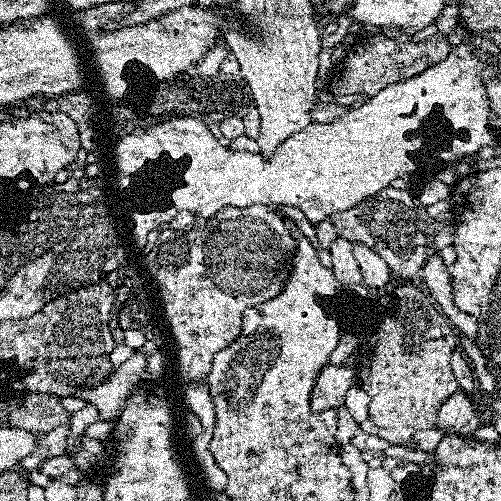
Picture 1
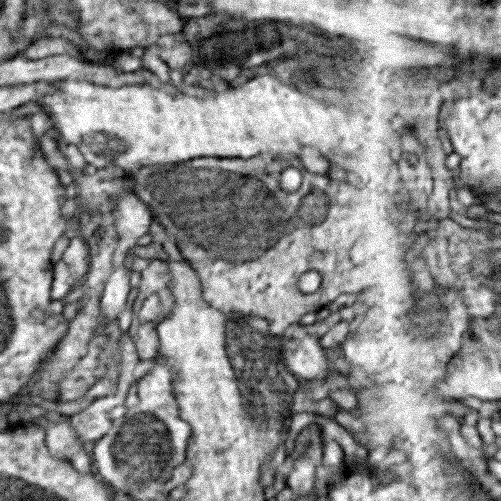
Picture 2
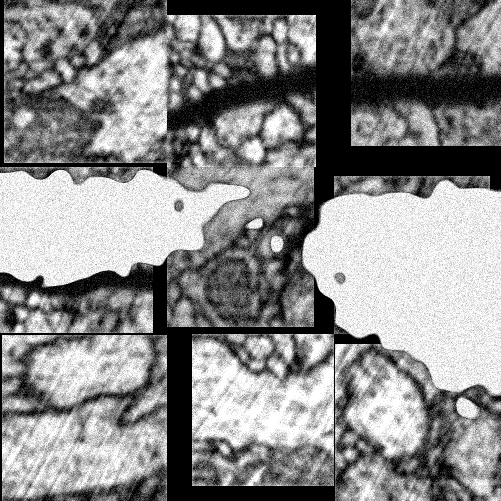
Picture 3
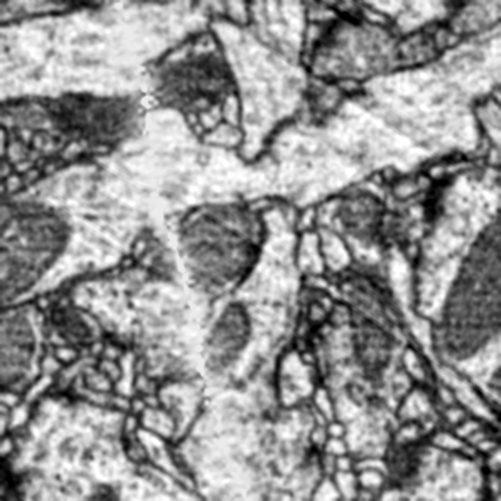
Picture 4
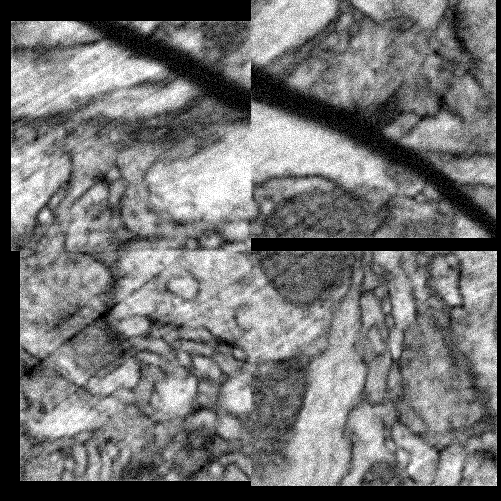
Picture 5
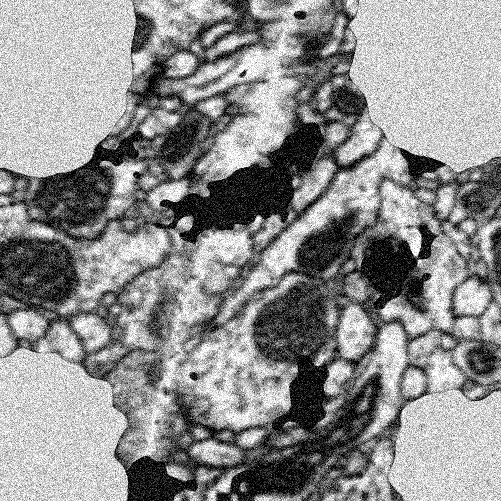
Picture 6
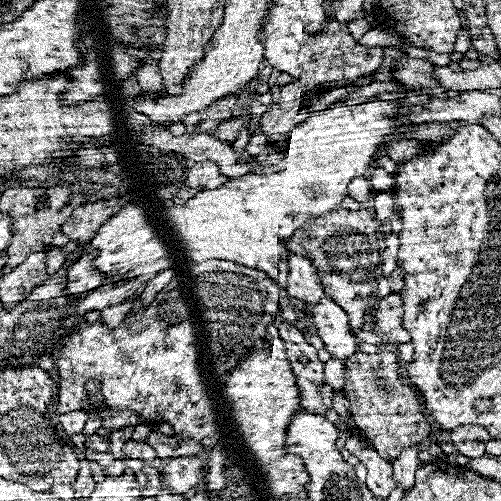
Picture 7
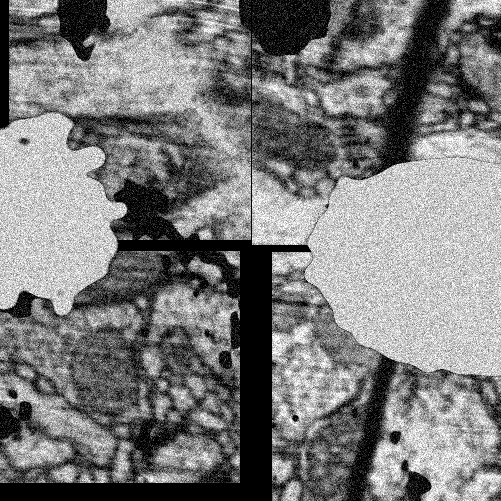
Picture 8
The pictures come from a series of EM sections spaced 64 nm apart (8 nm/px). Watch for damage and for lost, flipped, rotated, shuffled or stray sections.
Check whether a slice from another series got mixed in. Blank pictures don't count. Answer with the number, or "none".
6

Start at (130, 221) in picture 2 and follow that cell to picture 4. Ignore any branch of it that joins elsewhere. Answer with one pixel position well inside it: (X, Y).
(309, 260)

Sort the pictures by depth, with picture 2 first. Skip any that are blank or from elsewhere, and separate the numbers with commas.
2, 5, 7, 8, 3, 1, 4

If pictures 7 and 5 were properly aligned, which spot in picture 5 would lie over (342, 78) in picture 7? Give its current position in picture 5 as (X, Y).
(415, 95)

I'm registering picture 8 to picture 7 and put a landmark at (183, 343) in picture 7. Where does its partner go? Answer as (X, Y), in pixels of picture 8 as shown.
(284, 348)

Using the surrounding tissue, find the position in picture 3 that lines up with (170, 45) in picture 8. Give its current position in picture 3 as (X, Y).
(101, 431)

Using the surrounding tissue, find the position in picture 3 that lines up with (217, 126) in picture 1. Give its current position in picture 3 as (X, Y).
(242, 349)

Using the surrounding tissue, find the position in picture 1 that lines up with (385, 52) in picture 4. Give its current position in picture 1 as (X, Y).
(402, 60)

